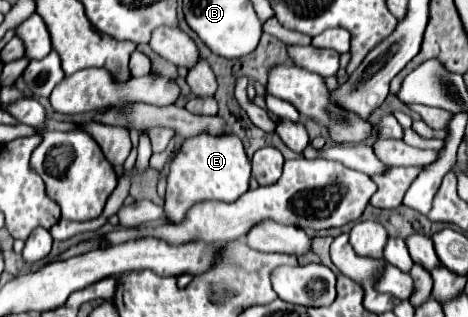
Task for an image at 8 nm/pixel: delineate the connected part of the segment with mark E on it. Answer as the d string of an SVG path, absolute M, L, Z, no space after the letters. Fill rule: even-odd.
M200 134L196 138L188 138L170 164L166 188L168 218L172 222L182 222L194 204L208 200L232 202L240 198L244 192L248 192L248 188L250 188L250 160L238 136L226 134L224 138L212 138L210 134Z

